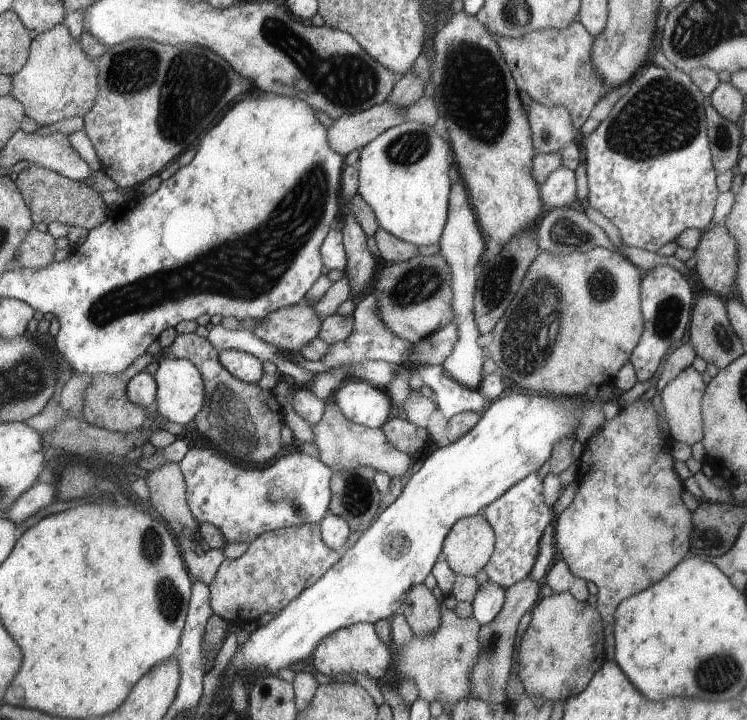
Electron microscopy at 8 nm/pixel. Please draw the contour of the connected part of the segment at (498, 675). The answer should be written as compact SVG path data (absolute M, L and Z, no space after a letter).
M522 579L512 587L506 589L505 603L500 612L489 622L480 627L479 643L483 646L479 652L479 659L471 670L471 694L470 696L488 701L490 704L500 704L506 700L508 692L505 691L508 684L508 674L512 666L512 654L514 654L514 640L516 640L516 628L520 618L526 610L530 610L538 600L540 584L531 579Z

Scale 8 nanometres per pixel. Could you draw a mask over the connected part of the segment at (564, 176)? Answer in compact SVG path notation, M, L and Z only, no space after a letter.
M561 166L540 185L541 199L549 209L570 206L576 200L576 176L572 169Z

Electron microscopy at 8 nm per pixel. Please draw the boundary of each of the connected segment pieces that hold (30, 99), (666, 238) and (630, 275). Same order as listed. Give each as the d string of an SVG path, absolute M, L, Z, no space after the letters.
M58 23L50 31L36 34L31 46L31 58L17 73L11 75L11 97L16 97L25 106L25 114L40 125L49 125L70 118L86 116L96 103L99 92L97 57L89 57L80 38L70 35L68 28Z
M647 64L608 117L587 135L585 163L589 193L585 204L598 209L616 225L623 240L622 248L638 247L656 253L666 242L674 241L680 232L688 228L703 231L710 224L718 186L710 154L705 98L688 73Z
M596 247L585 253L574 251L567 255L557 255L546 251L539 252L530 263L520 290L516 292L514 300L510 302L510 308L498 320L498 326L492 329L492 342L487 349L496 363L498 372L506 381L526 388L532 394L542 394L542 396L555 394L556 396L578 397L586 392L588 386L600 388L602 385L611 384L616 372L630 360L635 348L639 346L645 330L645 318L641 308L641 281L640 270L630 259L626 260L624 255L618 254L618 251L612 252L604 247Z

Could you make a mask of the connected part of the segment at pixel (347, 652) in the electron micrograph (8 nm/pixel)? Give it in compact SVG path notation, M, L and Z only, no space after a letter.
M356 623L347 627L339 628L332 634L325 636L312 653L312 664L316 670L329 676L335 677L340 672L361 672L369 678L379 679L392 668L392 652L389 646L380 640L373 623Z

